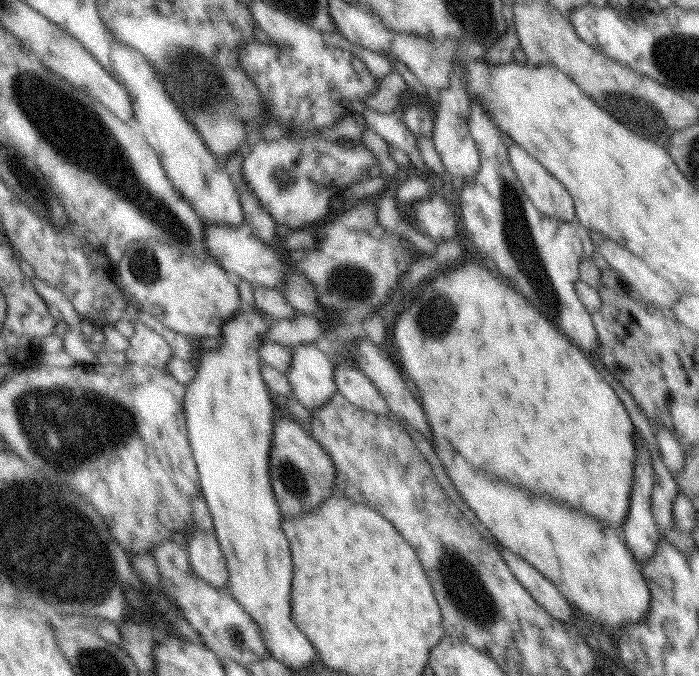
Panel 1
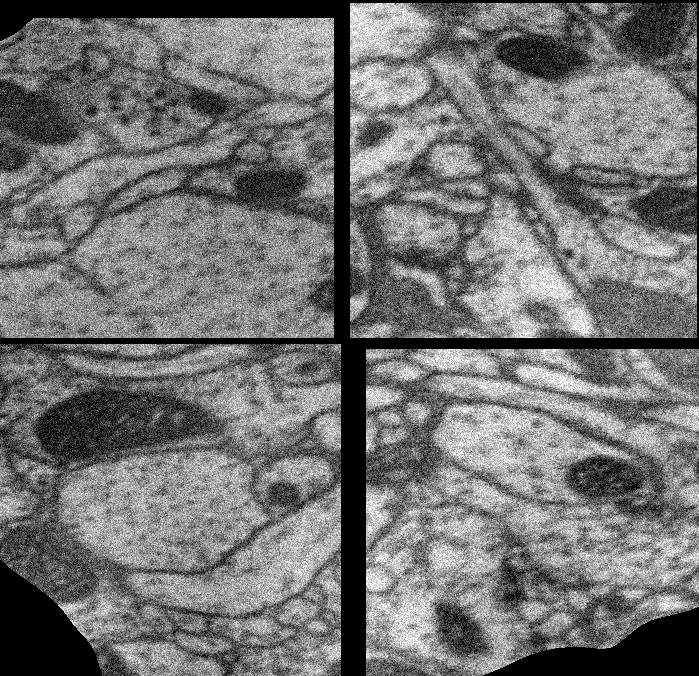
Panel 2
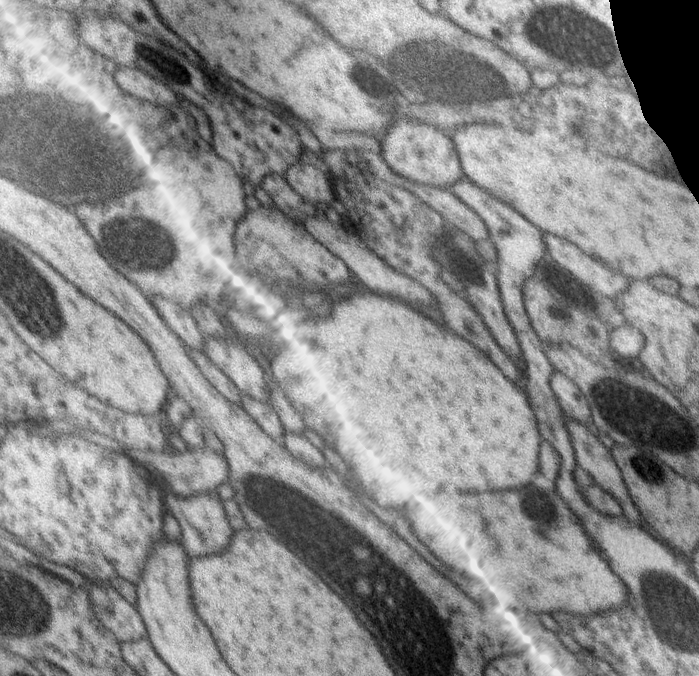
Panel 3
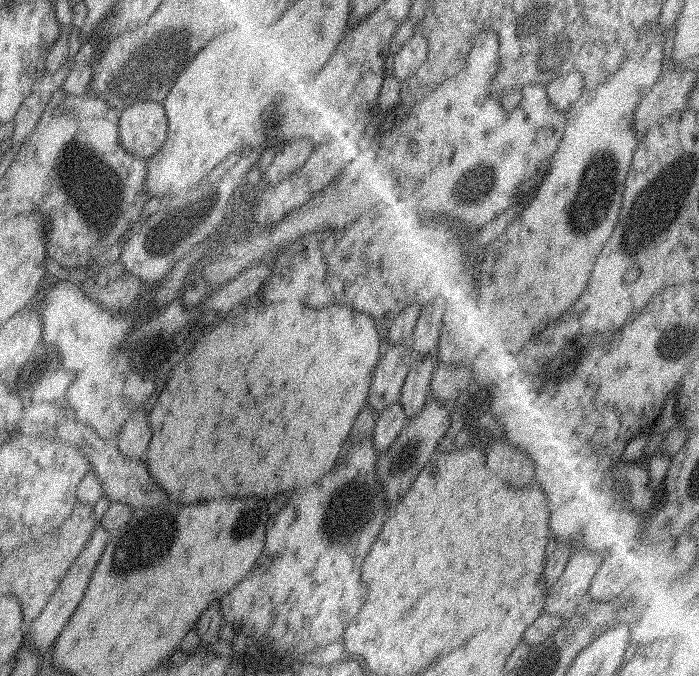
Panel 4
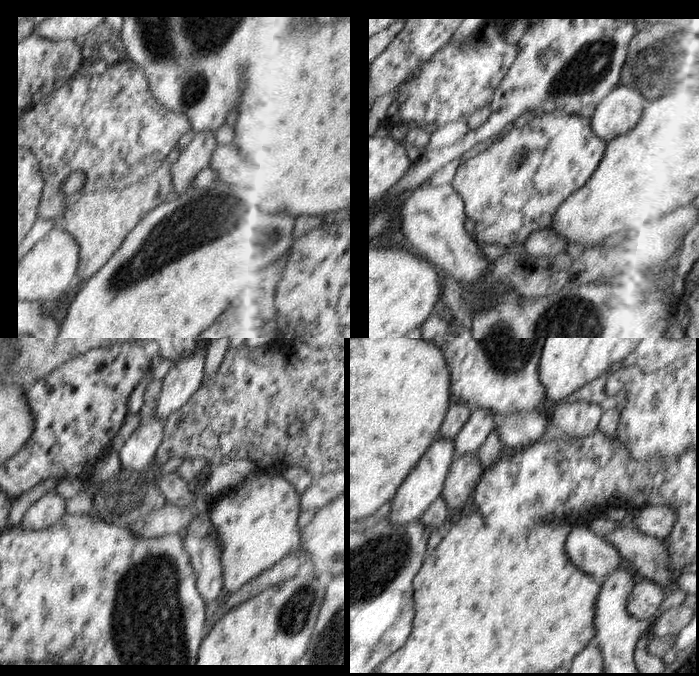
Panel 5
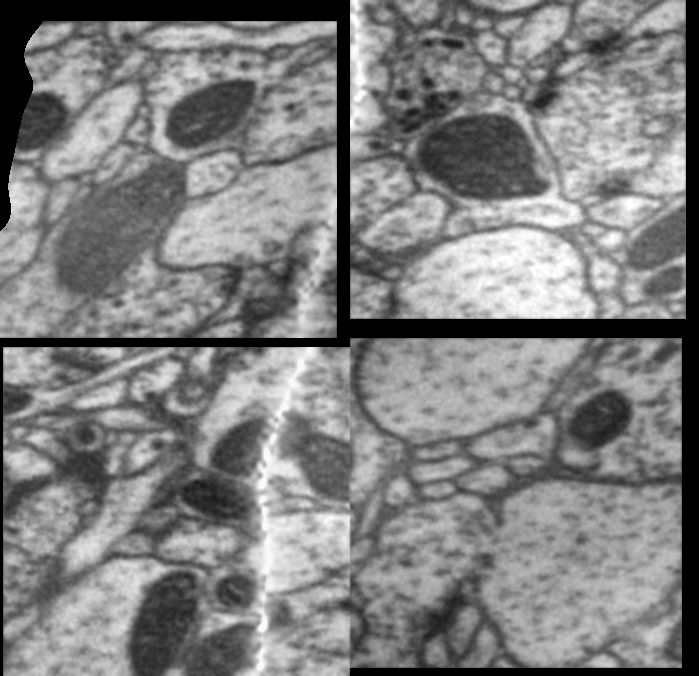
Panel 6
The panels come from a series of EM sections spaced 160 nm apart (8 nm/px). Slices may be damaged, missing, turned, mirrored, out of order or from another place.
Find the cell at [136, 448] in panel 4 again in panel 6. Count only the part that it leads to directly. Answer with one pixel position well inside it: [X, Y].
[627, 211]

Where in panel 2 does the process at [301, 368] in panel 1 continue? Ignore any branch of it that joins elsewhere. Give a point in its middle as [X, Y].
[330, 429]

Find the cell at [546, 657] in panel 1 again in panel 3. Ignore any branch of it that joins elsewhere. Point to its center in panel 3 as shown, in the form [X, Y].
[438, 642]

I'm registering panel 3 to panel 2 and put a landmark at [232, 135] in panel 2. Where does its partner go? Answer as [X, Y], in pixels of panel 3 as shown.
[508, 284]

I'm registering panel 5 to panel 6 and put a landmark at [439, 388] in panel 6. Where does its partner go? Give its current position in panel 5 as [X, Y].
[398, 412]

